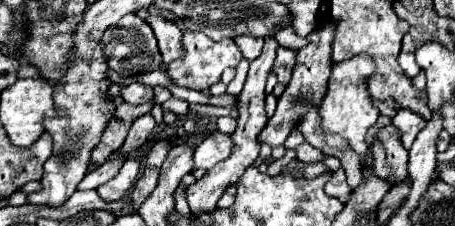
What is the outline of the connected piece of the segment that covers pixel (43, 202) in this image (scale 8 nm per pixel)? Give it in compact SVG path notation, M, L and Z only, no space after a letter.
M101 44L93 52L91 60L75 60L67 68L67 74L53 86L53 100L57 108L65 108L67 114L63 118L45 118L43 126L53 136L53 156L45 162L45 172L41 178L41 190L27 194L29 204L37 206L61 206L69 196L77 190L77 184L83 180L87 172L87 164L91 160L93 146L99 144L99 138L113 116L115 104L105 100L105 92L109 82L105 80L105 58L101 54Z

